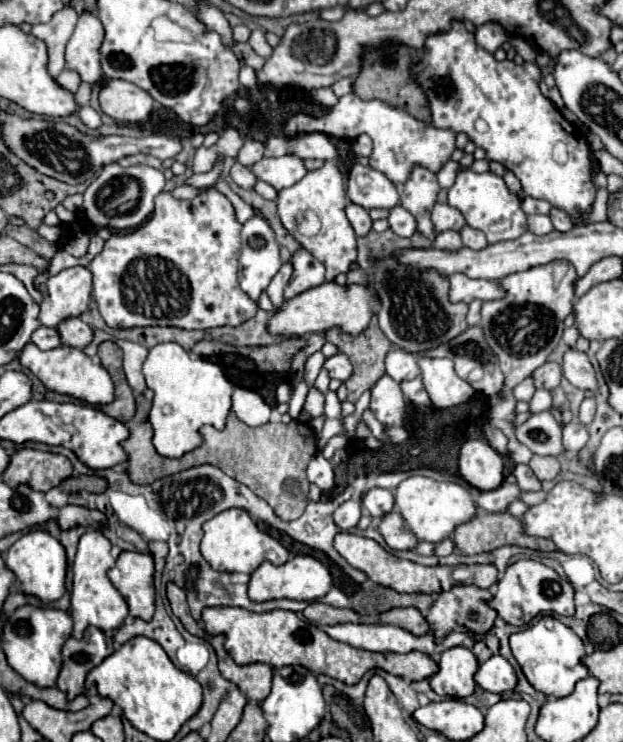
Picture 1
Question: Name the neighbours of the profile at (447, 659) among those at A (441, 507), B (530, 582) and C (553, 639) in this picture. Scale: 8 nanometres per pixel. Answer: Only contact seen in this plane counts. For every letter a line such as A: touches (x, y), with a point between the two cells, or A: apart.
A: apart
B: apart
C: apart

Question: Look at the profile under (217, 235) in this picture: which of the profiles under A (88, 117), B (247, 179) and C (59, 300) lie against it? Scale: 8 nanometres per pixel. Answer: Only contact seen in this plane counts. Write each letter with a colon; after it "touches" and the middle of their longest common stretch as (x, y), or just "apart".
A: apart
B: apart
C: touches (92, 283)

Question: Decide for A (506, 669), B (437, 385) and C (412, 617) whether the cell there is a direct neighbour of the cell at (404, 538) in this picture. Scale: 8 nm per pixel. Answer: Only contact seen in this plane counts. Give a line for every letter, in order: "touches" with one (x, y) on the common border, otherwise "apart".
A: apart
B: apart
C: apart

